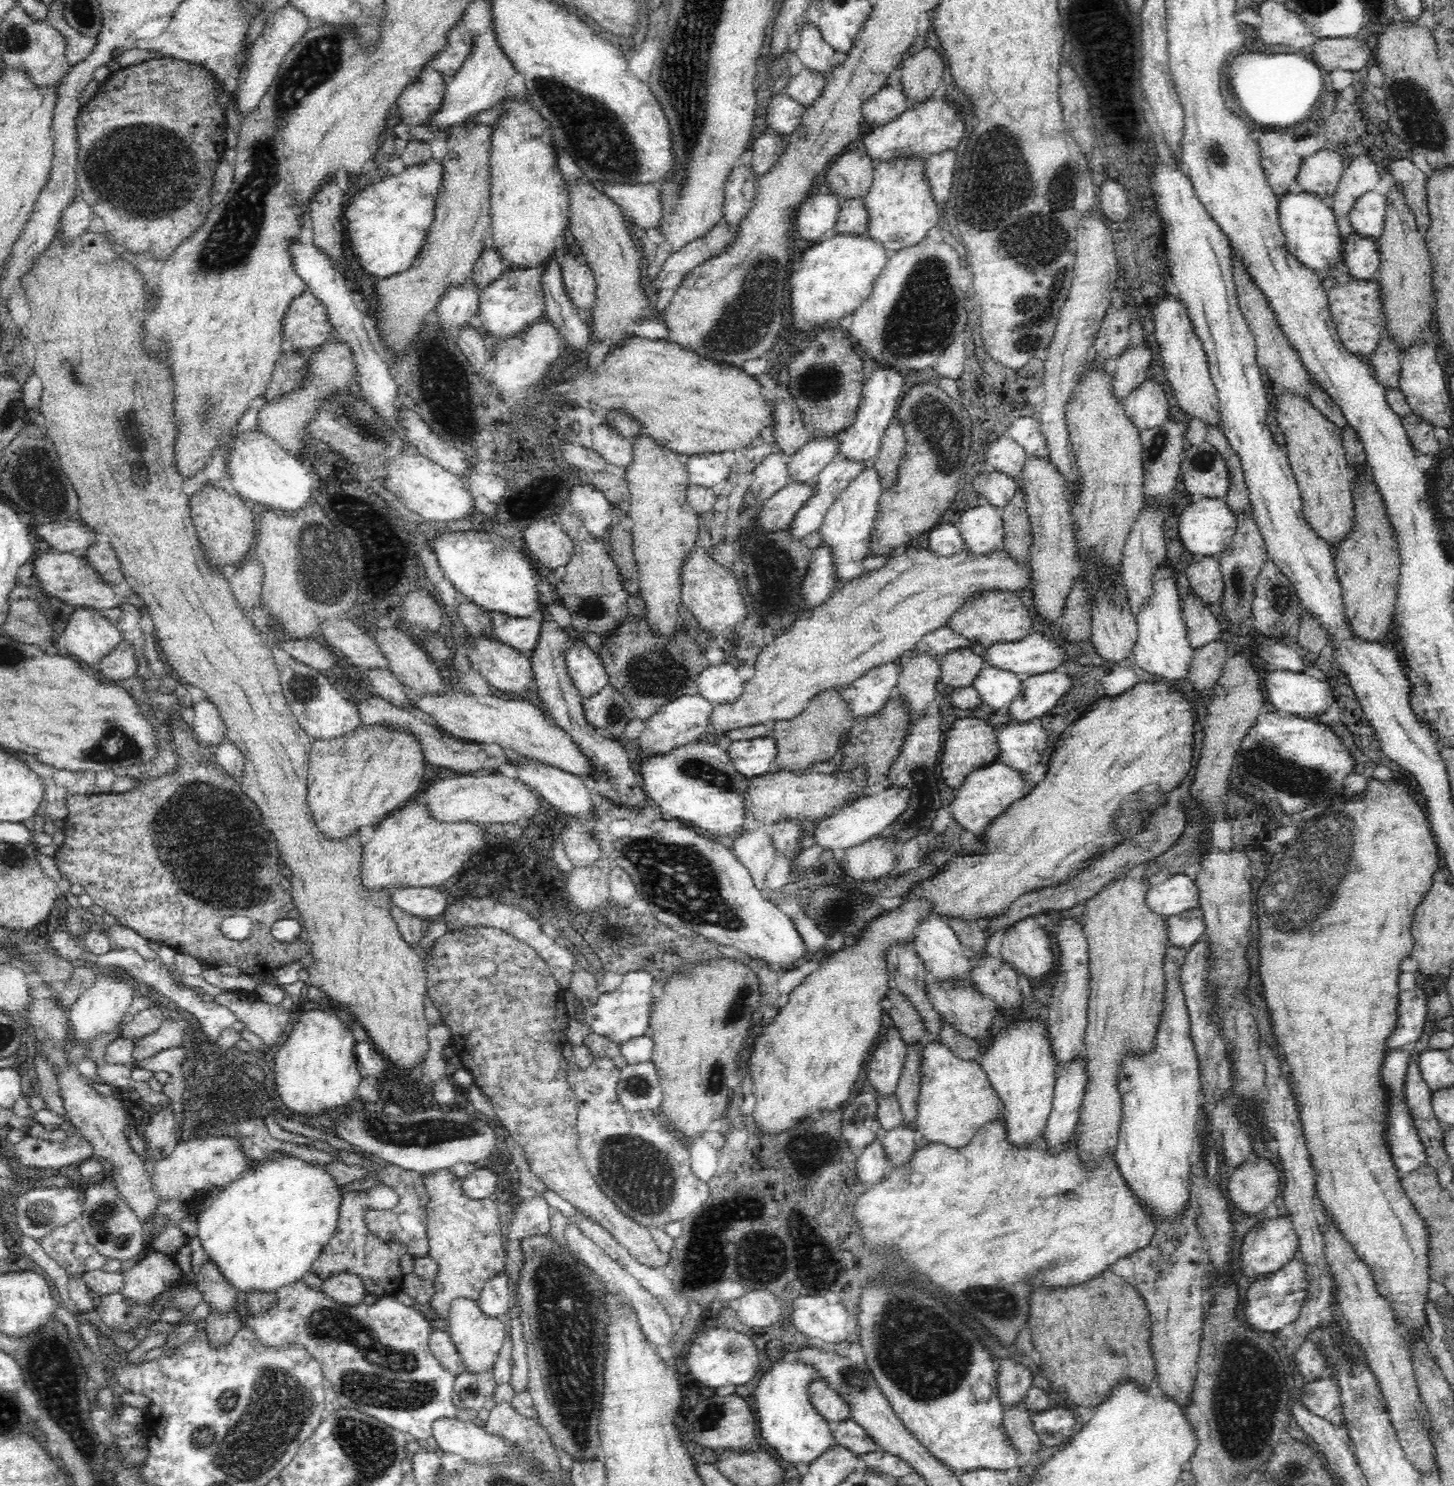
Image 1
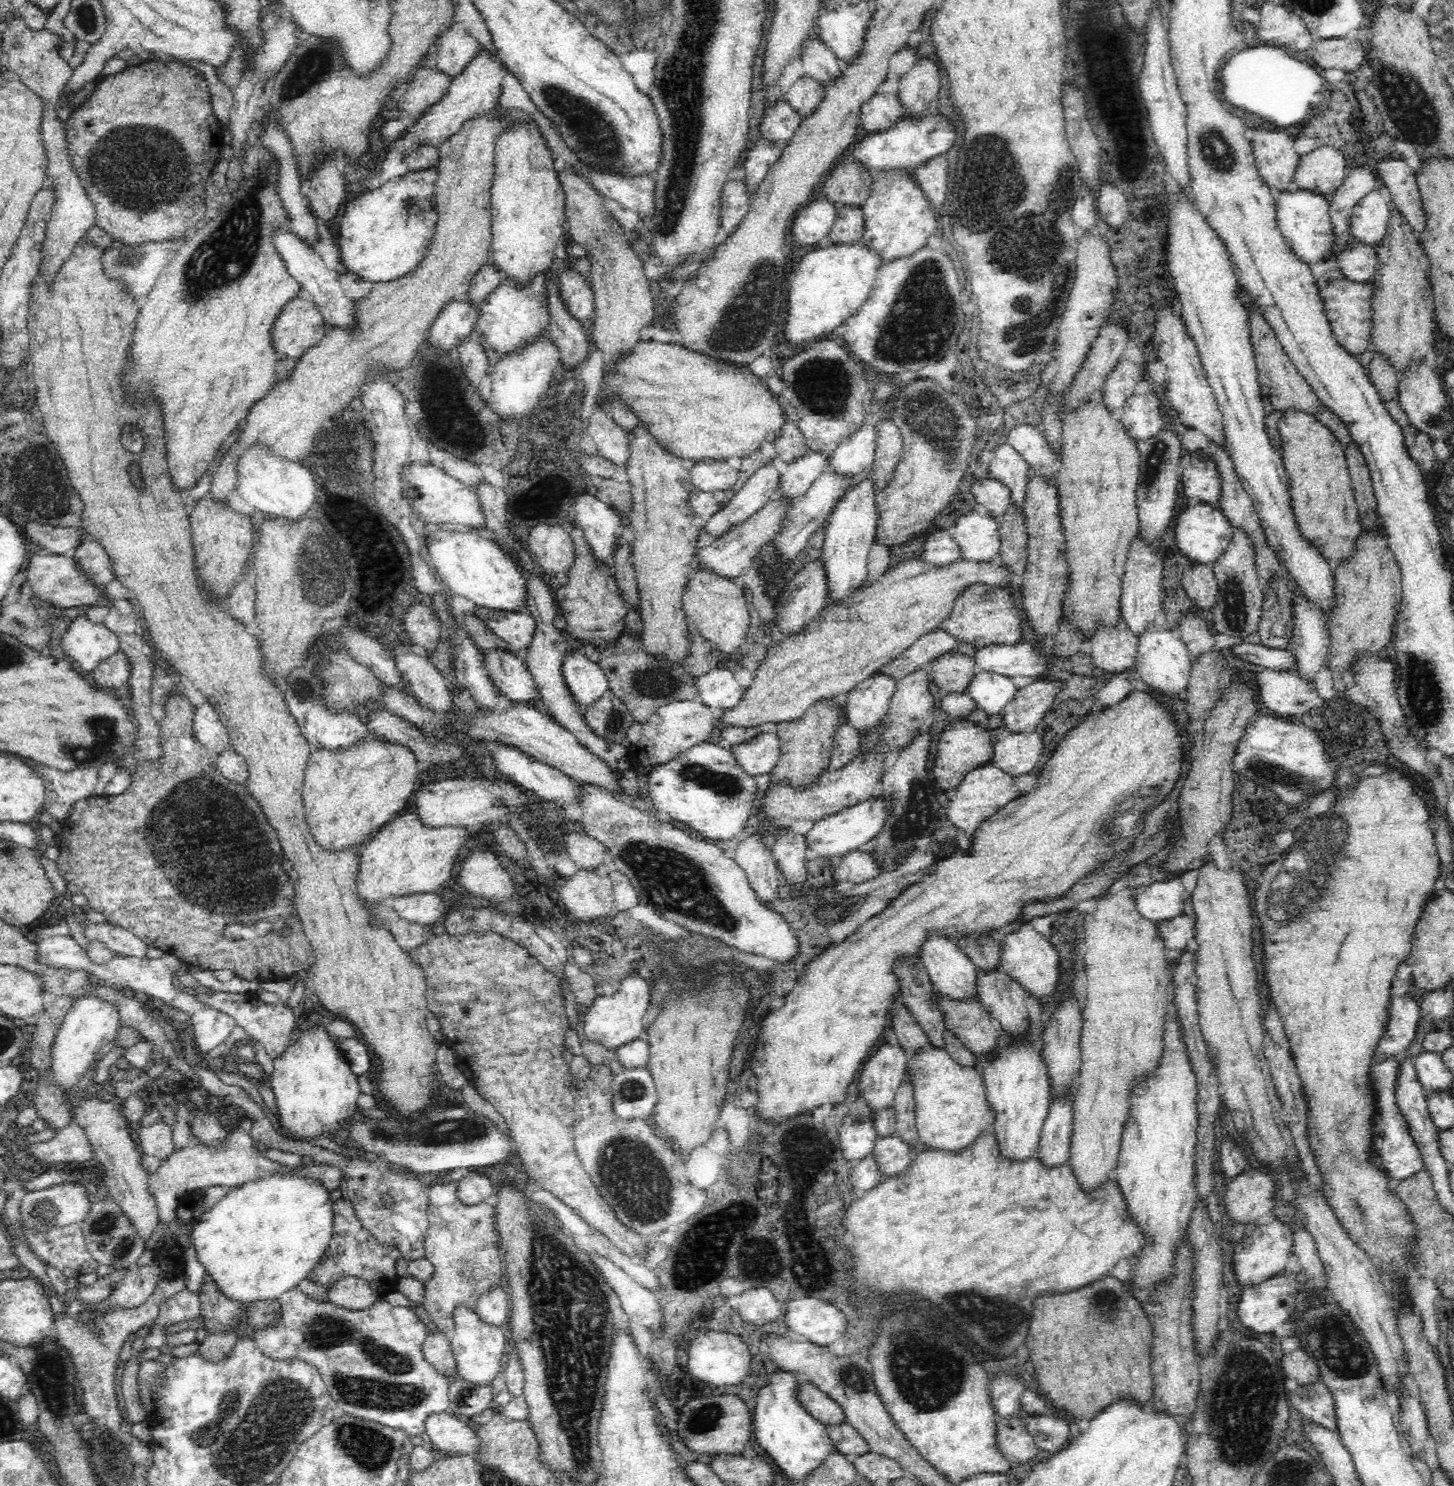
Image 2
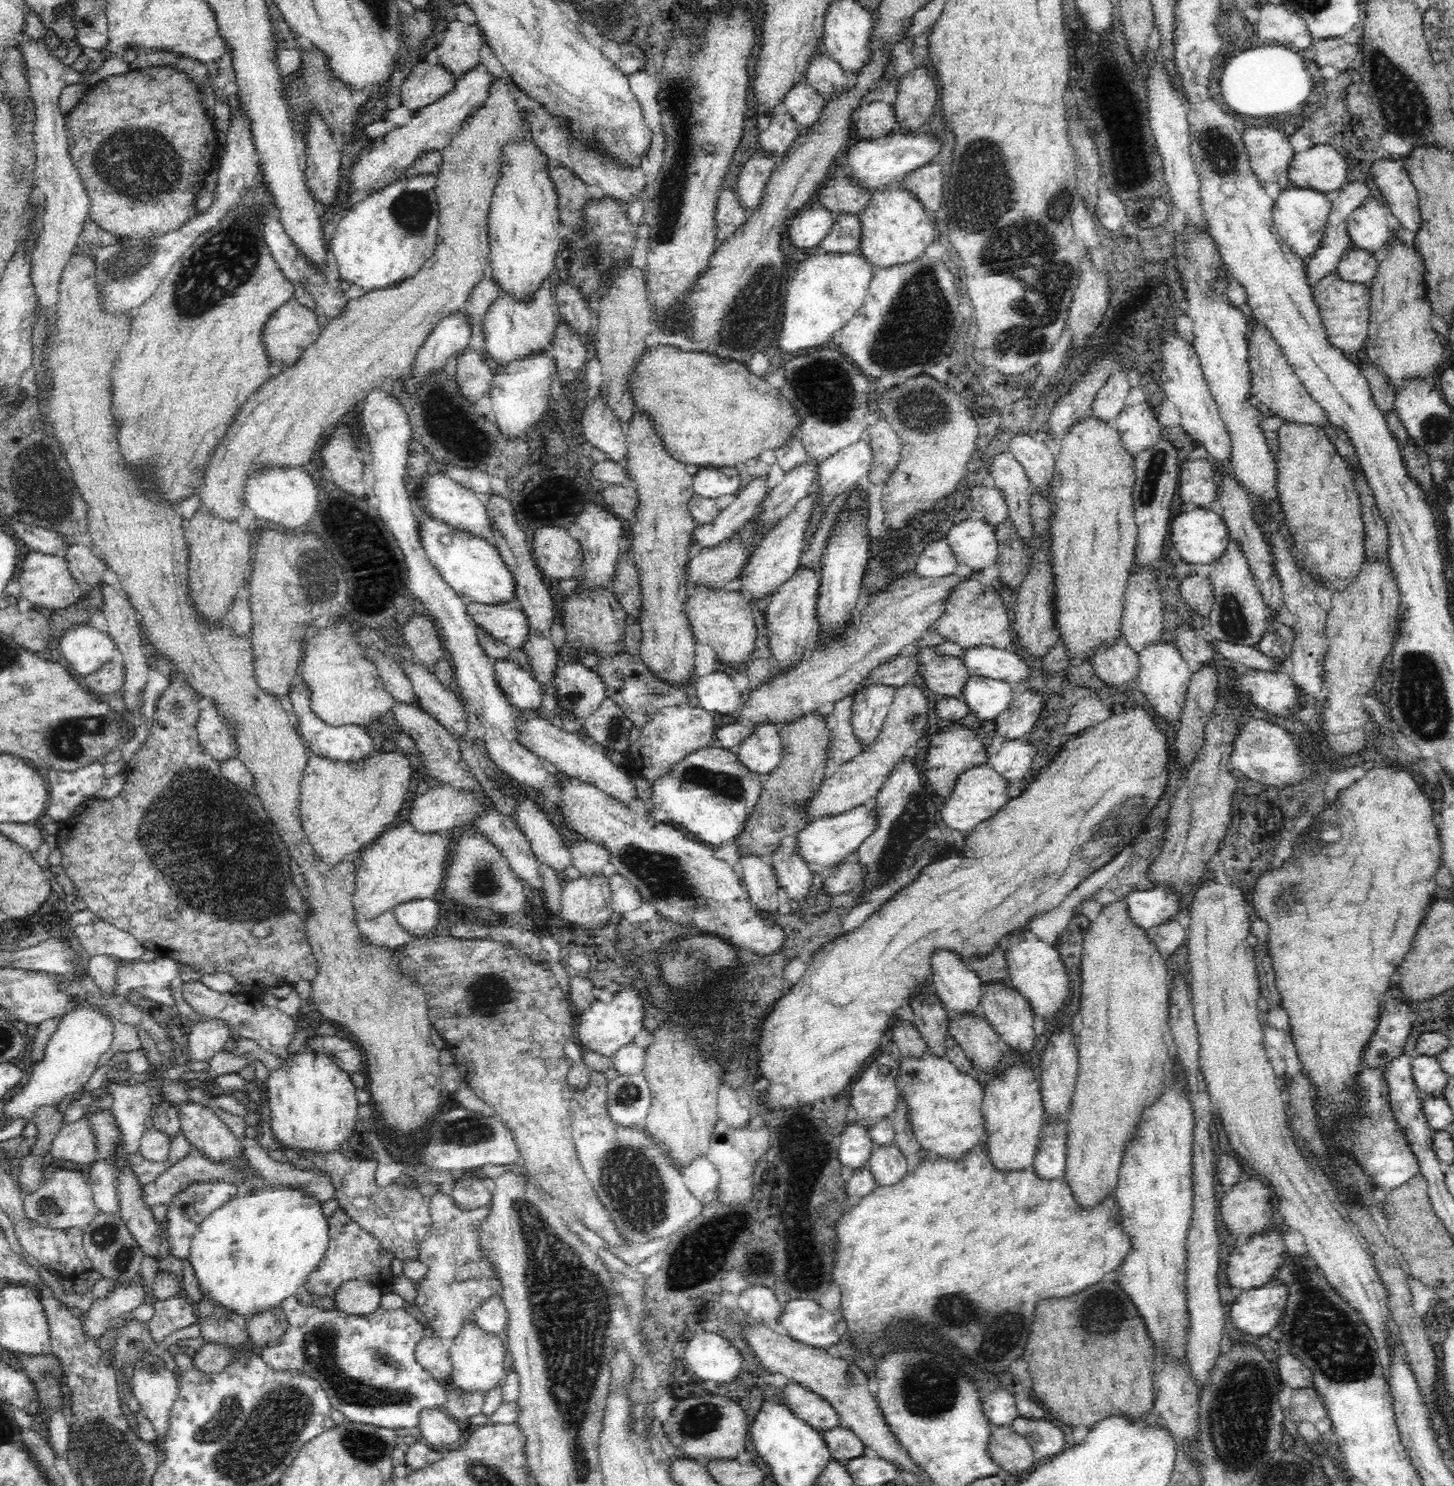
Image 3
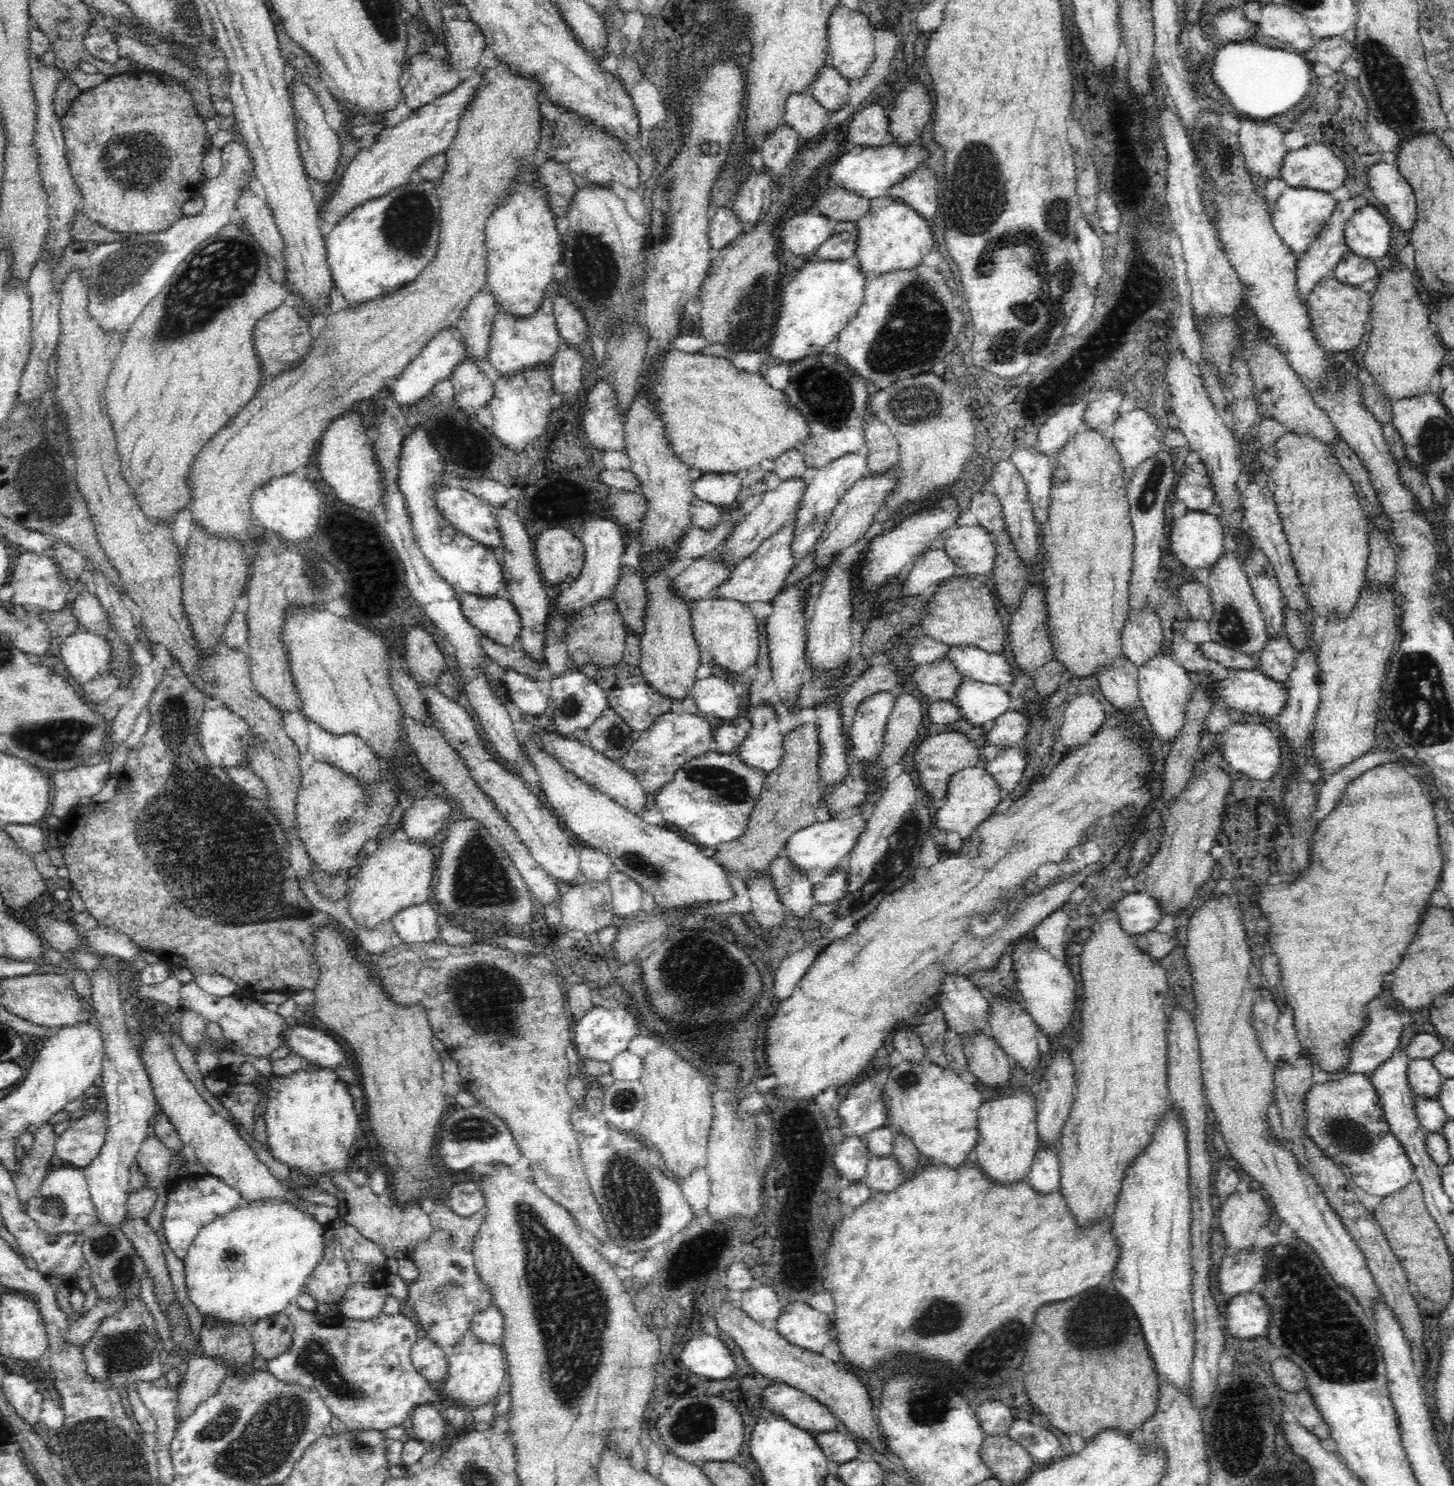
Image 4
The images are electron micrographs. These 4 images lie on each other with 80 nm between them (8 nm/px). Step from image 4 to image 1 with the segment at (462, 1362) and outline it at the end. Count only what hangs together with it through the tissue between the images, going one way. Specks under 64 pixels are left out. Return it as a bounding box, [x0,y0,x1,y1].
[445,1297,506,1374]

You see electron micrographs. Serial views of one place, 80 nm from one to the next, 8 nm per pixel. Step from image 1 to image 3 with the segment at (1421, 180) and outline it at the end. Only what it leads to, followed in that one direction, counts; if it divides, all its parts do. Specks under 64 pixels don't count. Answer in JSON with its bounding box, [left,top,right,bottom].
[1372,155,1422,233]

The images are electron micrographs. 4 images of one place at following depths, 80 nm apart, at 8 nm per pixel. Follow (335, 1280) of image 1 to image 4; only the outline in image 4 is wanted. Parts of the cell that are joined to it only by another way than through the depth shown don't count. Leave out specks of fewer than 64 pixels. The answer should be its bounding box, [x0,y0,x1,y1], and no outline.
[338,1284,388,1320]

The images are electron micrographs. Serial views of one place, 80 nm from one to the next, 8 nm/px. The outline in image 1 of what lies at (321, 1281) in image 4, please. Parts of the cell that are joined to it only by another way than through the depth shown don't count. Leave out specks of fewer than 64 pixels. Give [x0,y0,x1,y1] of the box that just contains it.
[311,1183,407,1299]

